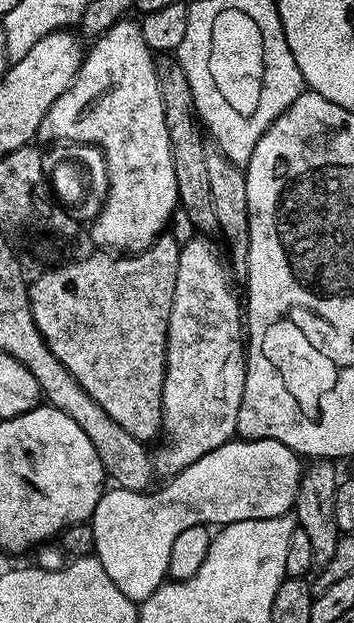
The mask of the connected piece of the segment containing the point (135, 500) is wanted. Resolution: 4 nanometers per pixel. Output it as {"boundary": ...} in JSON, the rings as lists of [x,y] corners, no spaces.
{"boundary":[[[232,440],[226,442],[221,450],[209,452],[207,457],[197,460],[197,464],[185,468],[183,473],[166,479],[160,490],[155,488],[150,492],[141,492],[120,488],[104,489],[89,519],[95,541],[94,557],[99,559],[101,568],[109,572],[109,580],[113,580],[113,584],[117,584],[117,588],[121,588],[121,592],[125,592],[131,602],[141,603],[153,596],[162,582],[168,581],[169,551],[173,549],[179,533],[185,532],[185,528],[222,528],[241,520],[265,520],[292,513],[297,496],[296,488],[301,484],[305,469],[300,460],[300,455],[294,454],[280,442]]]}

